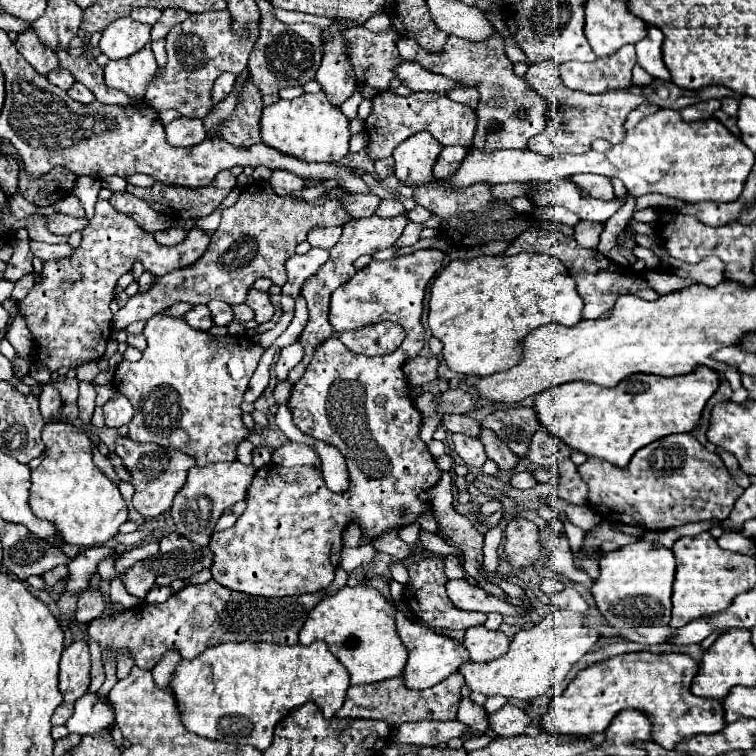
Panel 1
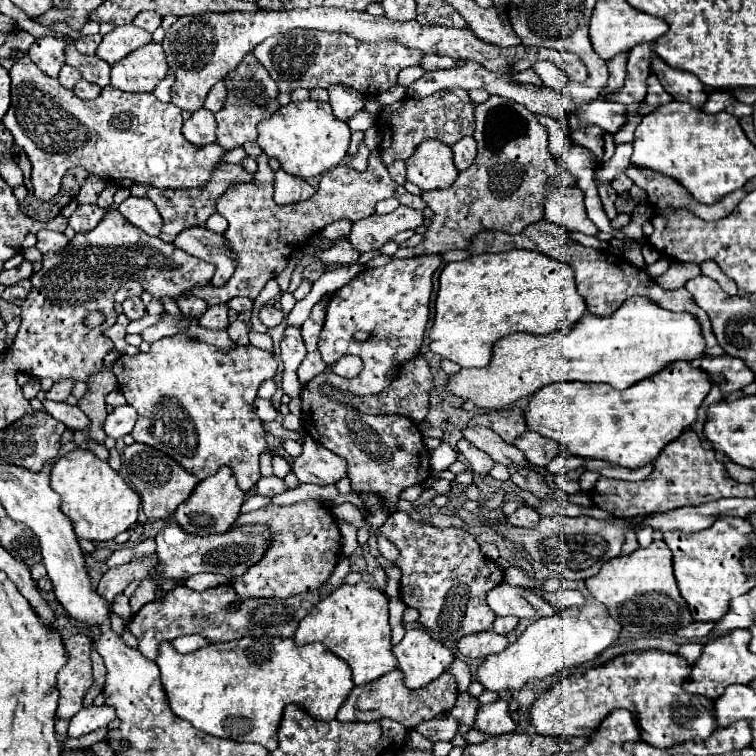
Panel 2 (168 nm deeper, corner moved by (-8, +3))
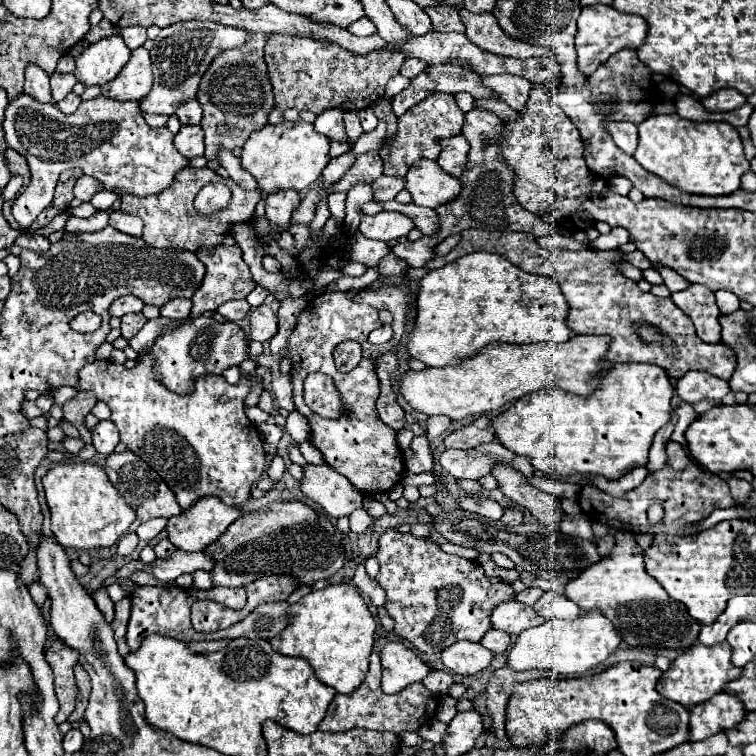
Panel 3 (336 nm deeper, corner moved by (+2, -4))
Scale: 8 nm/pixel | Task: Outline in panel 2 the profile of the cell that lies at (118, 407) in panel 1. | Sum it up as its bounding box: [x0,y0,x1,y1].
[105,405,137,439]

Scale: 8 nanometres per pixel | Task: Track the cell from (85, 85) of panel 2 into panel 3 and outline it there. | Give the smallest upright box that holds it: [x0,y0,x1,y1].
[57,92,81,114]

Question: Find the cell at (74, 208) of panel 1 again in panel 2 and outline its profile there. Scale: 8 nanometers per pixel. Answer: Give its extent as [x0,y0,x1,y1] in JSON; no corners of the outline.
[77,175,107,203]

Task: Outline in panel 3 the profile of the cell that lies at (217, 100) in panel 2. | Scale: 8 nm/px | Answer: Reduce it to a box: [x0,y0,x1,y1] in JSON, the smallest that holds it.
[175,98,201,124]

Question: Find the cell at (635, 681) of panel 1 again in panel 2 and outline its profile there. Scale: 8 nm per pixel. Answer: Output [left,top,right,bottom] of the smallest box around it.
[529,649,717,749]

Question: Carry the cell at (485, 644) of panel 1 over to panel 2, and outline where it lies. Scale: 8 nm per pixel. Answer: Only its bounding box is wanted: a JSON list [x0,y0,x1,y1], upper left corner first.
[457,631,507,659]

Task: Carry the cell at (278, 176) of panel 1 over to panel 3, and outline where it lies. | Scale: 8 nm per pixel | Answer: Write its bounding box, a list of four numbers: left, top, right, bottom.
[265,190,301,230]

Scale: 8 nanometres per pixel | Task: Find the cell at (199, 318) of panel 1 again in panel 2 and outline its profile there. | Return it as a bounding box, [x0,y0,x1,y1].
[175,297,207,317]

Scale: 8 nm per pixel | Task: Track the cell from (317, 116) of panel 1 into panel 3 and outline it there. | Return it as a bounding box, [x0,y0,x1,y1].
[241,120,329,192]

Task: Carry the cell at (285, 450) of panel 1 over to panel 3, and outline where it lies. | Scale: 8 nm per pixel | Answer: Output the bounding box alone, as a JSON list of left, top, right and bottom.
[299,464,363,520]

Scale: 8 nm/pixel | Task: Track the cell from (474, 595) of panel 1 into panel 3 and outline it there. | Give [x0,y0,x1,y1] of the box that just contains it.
[491,600,543,634]

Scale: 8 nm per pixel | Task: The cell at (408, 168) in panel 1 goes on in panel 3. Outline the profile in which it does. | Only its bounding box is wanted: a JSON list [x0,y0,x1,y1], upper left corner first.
[405,160,461,208]

